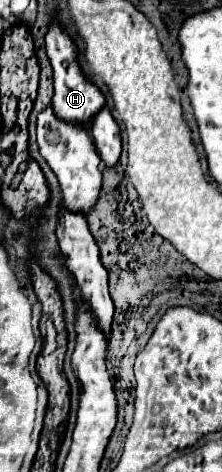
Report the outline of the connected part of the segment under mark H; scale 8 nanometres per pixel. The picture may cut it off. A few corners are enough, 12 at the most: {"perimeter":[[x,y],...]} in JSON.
{"perimeter":[[54,18],[46,54],[56,116],[88,126],[104,94],[80,70],[78,48]]}

